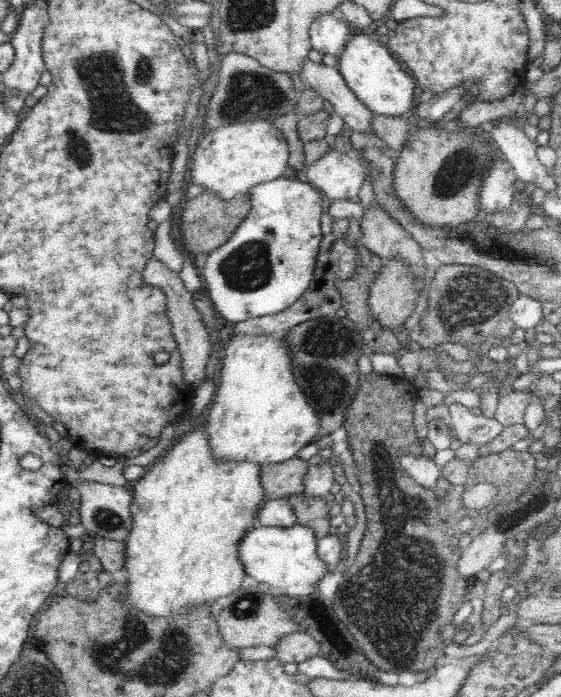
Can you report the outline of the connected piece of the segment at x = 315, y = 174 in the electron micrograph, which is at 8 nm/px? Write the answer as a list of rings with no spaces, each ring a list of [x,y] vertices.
[[[329,150],[320,160],[316,160],[312,167],[308,167],[305,173],[303,174],[305,181],[320,191],[329,203],[332,201],[351,200],[354,196],[357,196],[362,188],[367,170],[354,155],[340,152],[339,150]]]

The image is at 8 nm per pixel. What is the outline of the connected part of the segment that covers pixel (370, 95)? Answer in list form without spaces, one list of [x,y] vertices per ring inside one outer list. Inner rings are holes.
[[[357,31],[357,34],[351,35],[344,50],[339,54],[336,67],[351,91],[373,113],[386,116],[412,114],[415,108],[412,105],[416,88],[415,78],[392,57],[387,45],[381,43],[375,35],[365,31]]]

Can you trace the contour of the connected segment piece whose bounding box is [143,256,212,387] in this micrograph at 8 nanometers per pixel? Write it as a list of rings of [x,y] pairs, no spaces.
[[[153,256],[144,266],[143,279],[153,287],[161,288],[167,296],[168,317],[173,326],[173,335],[178,343],[179,352],[182,357],[182,369],[184,369],[184,378],[186,382],[197,387],[205,378],[206,362],[210,356],[212,343],[206,325],[203,323],[203,317],[196,310],[191,293],[184,286],[179,273],[172,272],[166,264],[156,260]]]

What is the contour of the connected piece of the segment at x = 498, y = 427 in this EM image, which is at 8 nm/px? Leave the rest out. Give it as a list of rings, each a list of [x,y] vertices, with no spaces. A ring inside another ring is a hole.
[[[461,403],[450,404],[449,416],[453,425],[452,436],[460,440],[460,444],[476,444],[476,448],[494,440],[505,429],[496,419],[480,416]]]

